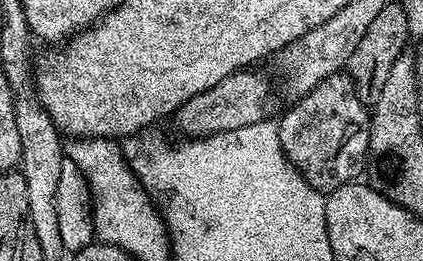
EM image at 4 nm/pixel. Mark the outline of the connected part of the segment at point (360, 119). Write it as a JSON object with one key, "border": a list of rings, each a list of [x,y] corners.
{"border":[[[339,71],[328,75],[323,81],[316,83],[312,91],[297,98],[291,105],[294,106],[283,115],[282,121],[277,122],[280,143],[284,147],[286,158],[302,172],[302,178],[313,189],[329,191],[351,184],[357,178],[354,176],[358,172],[361,174],[367,168],[367,156],[370,152],[371,110],[366,102],[360,99],[349,72]]]}

